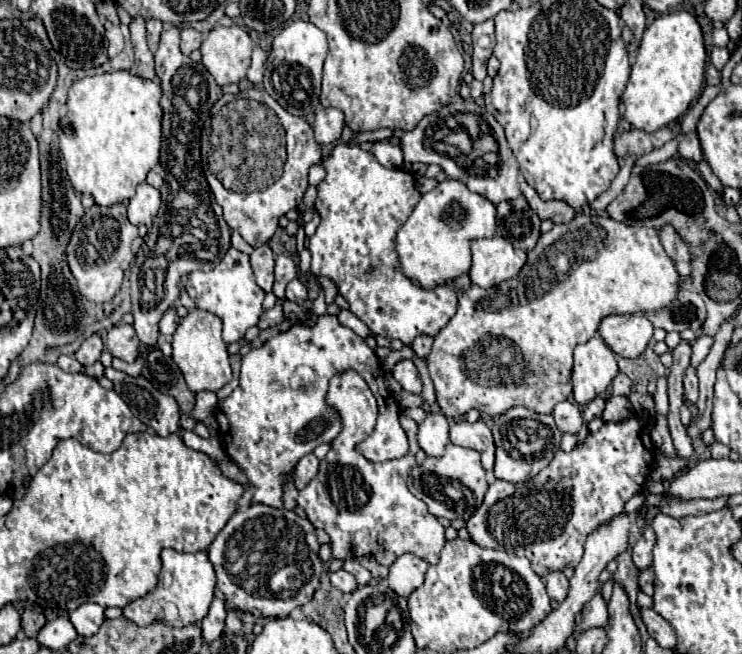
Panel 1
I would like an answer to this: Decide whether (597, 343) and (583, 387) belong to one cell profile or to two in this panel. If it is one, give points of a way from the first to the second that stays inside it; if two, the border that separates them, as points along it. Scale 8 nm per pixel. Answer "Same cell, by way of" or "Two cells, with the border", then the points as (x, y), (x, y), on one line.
Same cell, by way of (591, 363)

